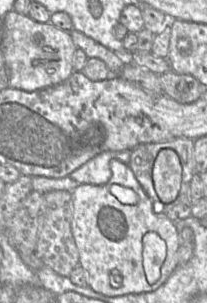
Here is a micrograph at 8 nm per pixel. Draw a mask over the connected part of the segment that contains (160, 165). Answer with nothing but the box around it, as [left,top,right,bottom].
[152,150,182,204]

